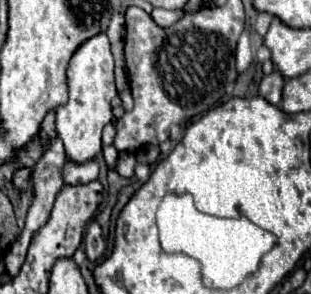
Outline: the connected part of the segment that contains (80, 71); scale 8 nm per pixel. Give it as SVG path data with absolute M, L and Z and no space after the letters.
M105 33L83 41L73 53L67 69L69 101L57 107L57 137L63 139L67 157L73 161L89 161L101 153L101 131L111 121L111 99L117 95L113 77L113 55Z

